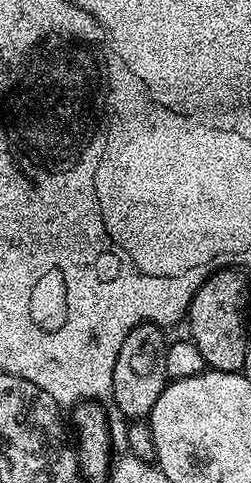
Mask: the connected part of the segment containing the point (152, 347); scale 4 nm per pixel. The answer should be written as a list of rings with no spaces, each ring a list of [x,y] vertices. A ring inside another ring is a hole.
[[[135,326],[126,336],[126,340],[122,340],[122,348],[118,348],[118,356],[114,360],[110,402],[113,402],[128,420],[147,419],[154,404],[158,404],[158,396],[162,396],[165,386],[170,381],[166,372],[164,334],[165,331],[159,326]]]

